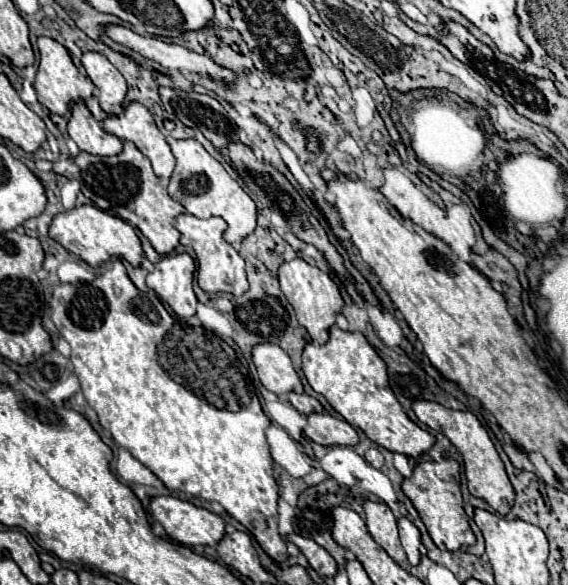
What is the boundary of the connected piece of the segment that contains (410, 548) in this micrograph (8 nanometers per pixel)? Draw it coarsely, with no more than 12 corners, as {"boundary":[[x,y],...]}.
{"boundary":[[399,519],[399,537],[409,563],[417,565],[421,533],[407,519]]}

